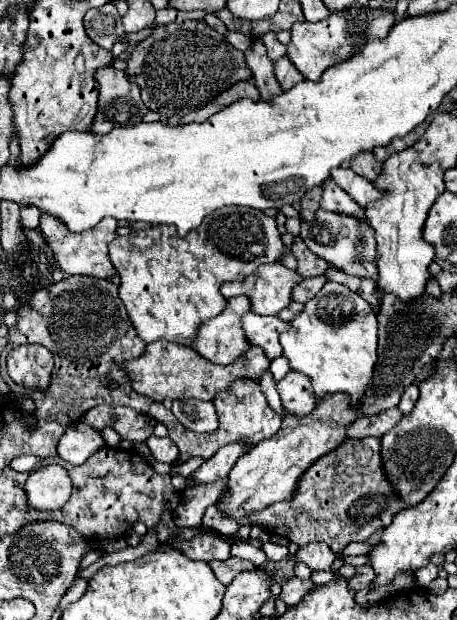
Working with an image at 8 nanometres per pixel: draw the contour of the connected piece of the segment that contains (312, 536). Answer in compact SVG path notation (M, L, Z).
M347 438L339 448L317 458L305 470L291 500L271 504L241 520L225 516L217 506L209 506L203 516L203 524L215 528L223 536L235 534L243 524L261 526L269 534L275 532L277 536L283 536L297 546L305 546L309 542L325 542L337 554L343 552L349 542L365 542L375 532L387 528L393 516L403 508L405 502L393 490L383 468L381 438Z

